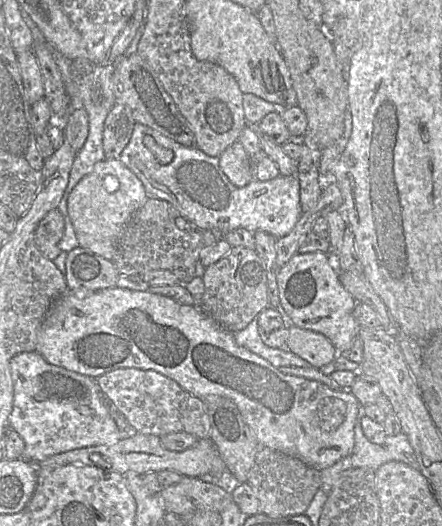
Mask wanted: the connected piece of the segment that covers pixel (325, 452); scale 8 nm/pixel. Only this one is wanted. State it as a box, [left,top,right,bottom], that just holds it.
[36,287,361,471]

